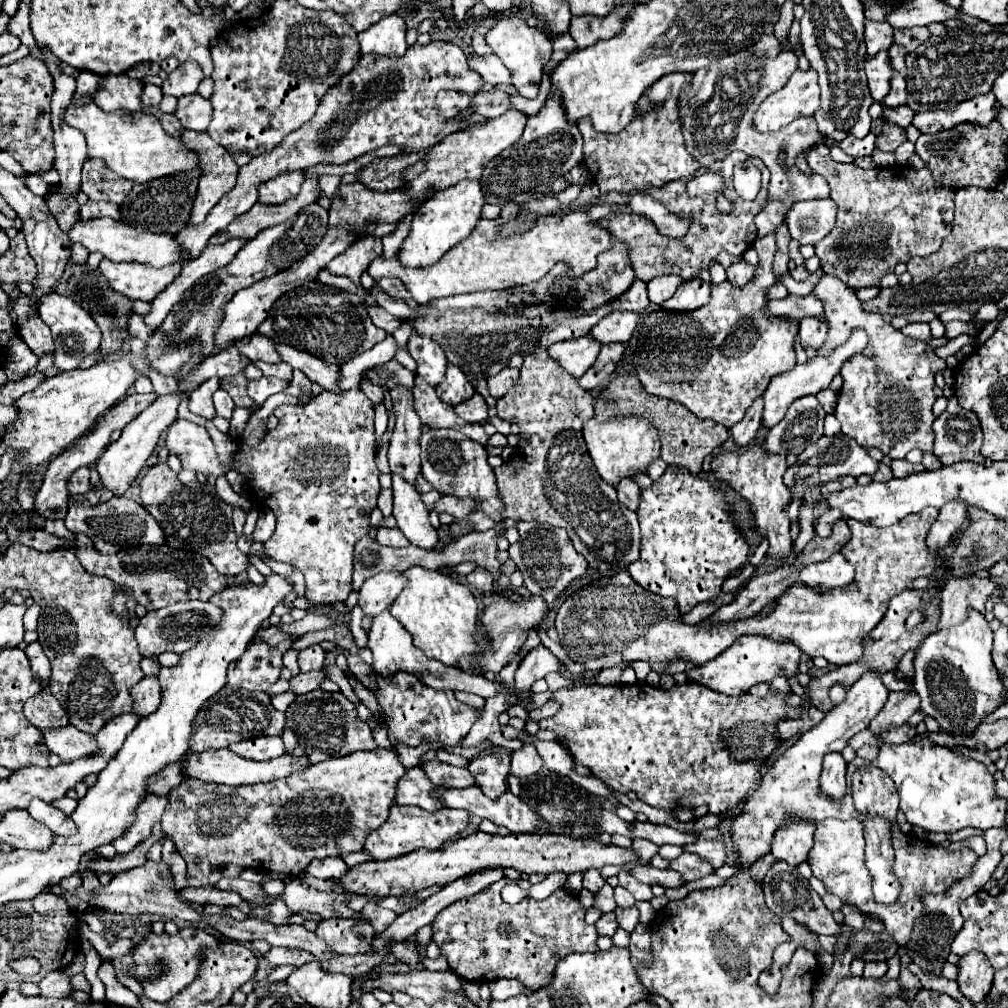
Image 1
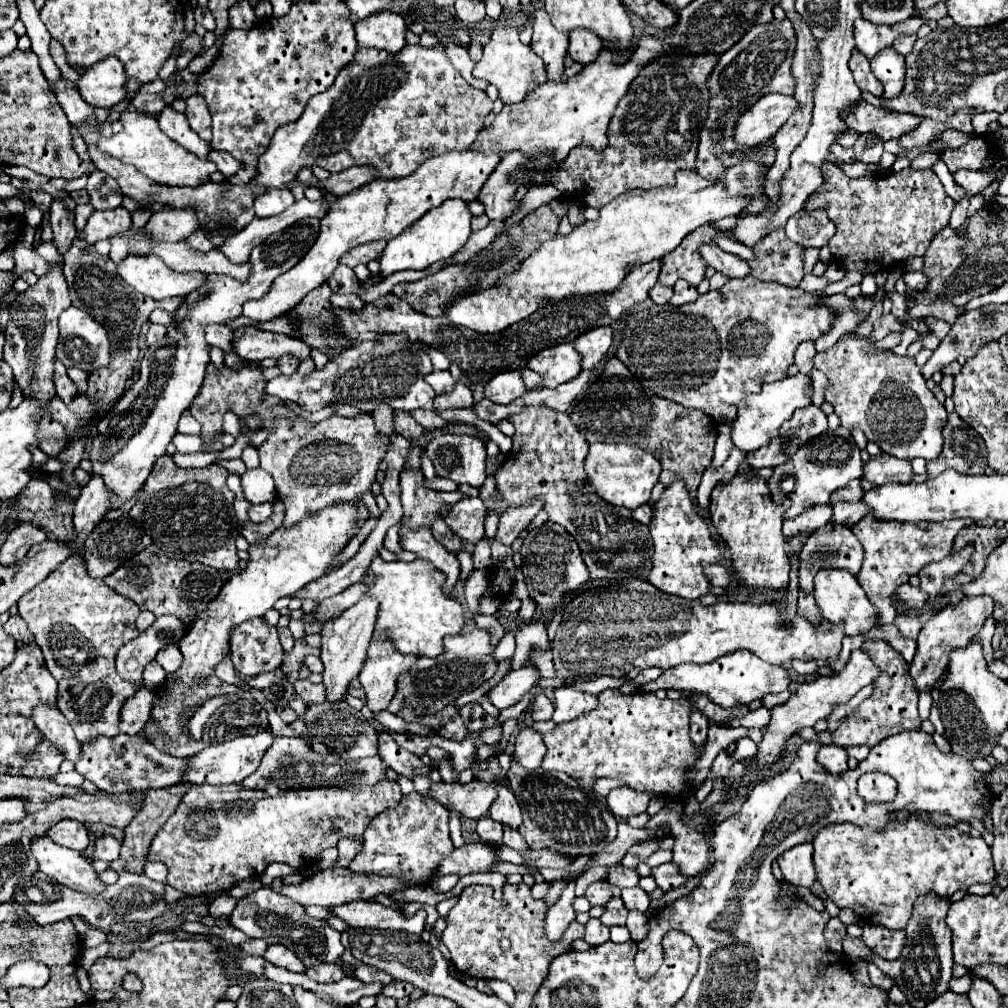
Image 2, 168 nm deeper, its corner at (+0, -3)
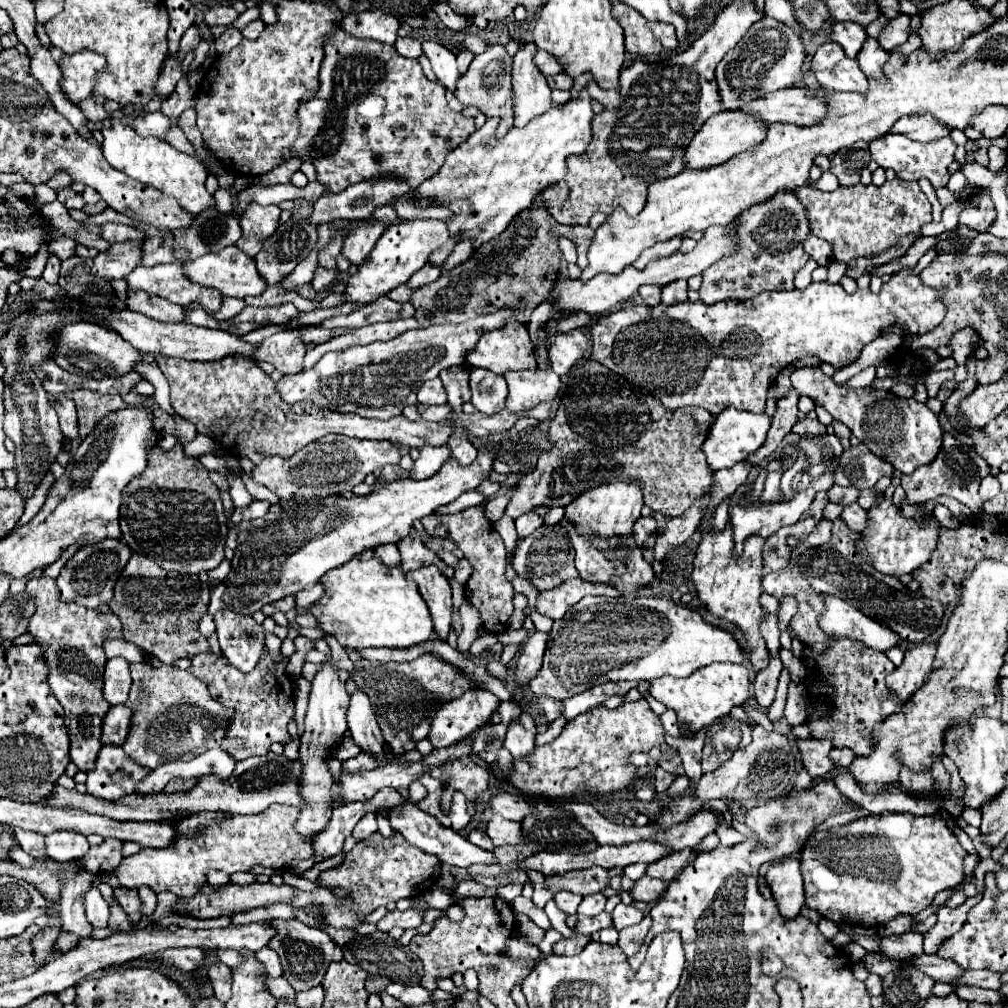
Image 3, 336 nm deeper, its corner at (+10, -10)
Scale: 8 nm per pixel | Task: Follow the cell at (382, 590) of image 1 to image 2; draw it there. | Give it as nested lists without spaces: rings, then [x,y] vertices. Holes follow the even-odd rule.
[[[363,596],[363,600],[359,600],[359,604],[351,606],[347,612],[343,612],[341,616],[337,616],[335,620],[329,620],[321,632],[321,662],[325,666],[323,670],[323,684],[327,688],[327,702],[343,702],[347,696],[347,690],[351,686],[351,682],[359,676],[363,662],[367,658],[367,646],[371,642],[373,636],[373,628],[375,628],[375,616],[377,616],[379,606],[375,604],[375,600],[371,600],[369,596]]]

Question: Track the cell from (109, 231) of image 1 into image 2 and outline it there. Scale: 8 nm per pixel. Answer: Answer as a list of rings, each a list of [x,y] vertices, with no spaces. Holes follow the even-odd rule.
[[[141,232],[131,238],[129,242],[129,252],[139,252],[139,254],[157,254],[165,260],[169,268],[175,272],[205,272],[205,274],[225,274],[233,280],[247,282],[249,272],[251,272],[251,262],[243,264],[233,264],[227,260],[227,256],[221,250],[209,250],[209,252],[199,252],[193,250],[185,242],[157,242]]]

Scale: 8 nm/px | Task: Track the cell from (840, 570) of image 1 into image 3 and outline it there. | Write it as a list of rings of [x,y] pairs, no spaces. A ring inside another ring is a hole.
[[[825,593],[825,611],[821,613],[819,627],[833,639],[855,639],[863,641],[867,647],[877,651],[887,651],[895,647],[899,635],[893,633],[889,627],[883,627],[877,621],[871,621],[859,609],[849,605],[847,601]]]

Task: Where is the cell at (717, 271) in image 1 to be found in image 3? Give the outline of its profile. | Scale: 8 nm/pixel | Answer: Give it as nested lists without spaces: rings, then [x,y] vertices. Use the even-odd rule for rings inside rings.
[[[779,191],[767,203],[753,205],[737,219],[739,247],[731,257],[723,257],[713,267],[703,271],[703,285],[699,289],[703,303],[717,303],[723,299],[751,299],[761,291],[791,291],[797,271],[807,263],[809,255],[803,251],[803,239],[809,235],[805,207],[789,191]]]

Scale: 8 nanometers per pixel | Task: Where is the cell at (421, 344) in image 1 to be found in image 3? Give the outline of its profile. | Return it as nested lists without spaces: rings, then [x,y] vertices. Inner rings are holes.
[[[431,379],[431,381],[425,381],[421,385],[421,389],[417,391],[417,399],[419,403],[427,403],[427,405],[441,405],[441,403],[447,403],[447,395],[445,395],[445,387],[441,383],[441,379]]]

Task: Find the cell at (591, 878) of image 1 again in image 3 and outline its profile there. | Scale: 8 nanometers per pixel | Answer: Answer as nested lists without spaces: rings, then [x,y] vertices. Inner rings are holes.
[[[593,893],[593,895],[585,895],[583,901],[577,907],[579,915],[587,915],[587,917],[595,917],[605,909],[605,895],[601,893]]]

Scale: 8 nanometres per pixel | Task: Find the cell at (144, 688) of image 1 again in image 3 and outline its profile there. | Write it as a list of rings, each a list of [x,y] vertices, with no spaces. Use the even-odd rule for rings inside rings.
[[[113,705],[103,721],[103,743],[123,745],[131,729],[131,711],[125,705]]]

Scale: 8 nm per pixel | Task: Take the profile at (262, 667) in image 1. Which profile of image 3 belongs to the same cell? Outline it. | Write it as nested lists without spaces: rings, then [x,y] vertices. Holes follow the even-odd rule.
[[[233,611],[217,613],[215,625],[223,657],[239,671],[253,671],[265,653],[263,625],[255,623],[253,617],[235,615]]]

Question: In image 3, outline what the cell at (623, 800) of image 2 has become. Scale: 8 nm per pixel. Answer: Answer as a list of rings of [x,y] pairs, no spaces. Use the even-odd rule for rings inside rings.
[[[679,775],[679,777],[671,783],[671,787],[665,791],[665,795],[669,795],[669,797],[673,797],[673,795],[681,795],[681,793],[687,791],[687,787],[689,787],[689,779],[687,779],[687,775]]]

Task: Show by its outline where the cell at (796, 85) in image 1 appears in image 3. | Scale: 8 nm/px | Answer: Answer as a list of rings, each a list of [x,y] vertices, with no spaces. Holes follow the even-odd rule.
[[[721,111],[713,117],[709,117],[705,121],[705,127],[701,127],[701,131],[697,131],[693,141],[687,145],[685,167],[687,169],[703,169],[703,167],[713,167],[713,165],[725,163],[733,155],[743,153],[745,149],[761,143],[761,139],[765,139],[765,131],[767,131],[767,125],[761,123],[761,119],[757,119],[757,115],[753,115],[753,113]]]

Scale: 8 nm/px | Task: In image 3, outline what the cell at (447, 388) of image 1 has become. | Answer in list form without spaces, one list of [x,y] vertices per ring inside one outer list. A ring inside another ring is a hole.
[[[445,403],[445,405],[417,405],[417,409],[425,421],[443,421],[453,407]]]

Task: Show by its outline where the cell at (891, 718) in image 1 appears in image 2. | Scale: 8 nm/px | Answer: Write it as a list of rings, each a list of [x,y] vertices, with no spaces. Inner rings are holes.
[[[973,596],[973,598],[963,598],[955,606],[943,608],[923,624],[917,638],[915,658],[909,664],[909,674],[913,680],[917,680],[917,690],[923,690],[925,686],[935,684],[947,672],[951,650],[969,646],[973,638],[979,634],[979,630],[983,628],[985,620],[991,616],[991,612],[993,612],[993,604],[991,600],[987,600],[987,596]]]

